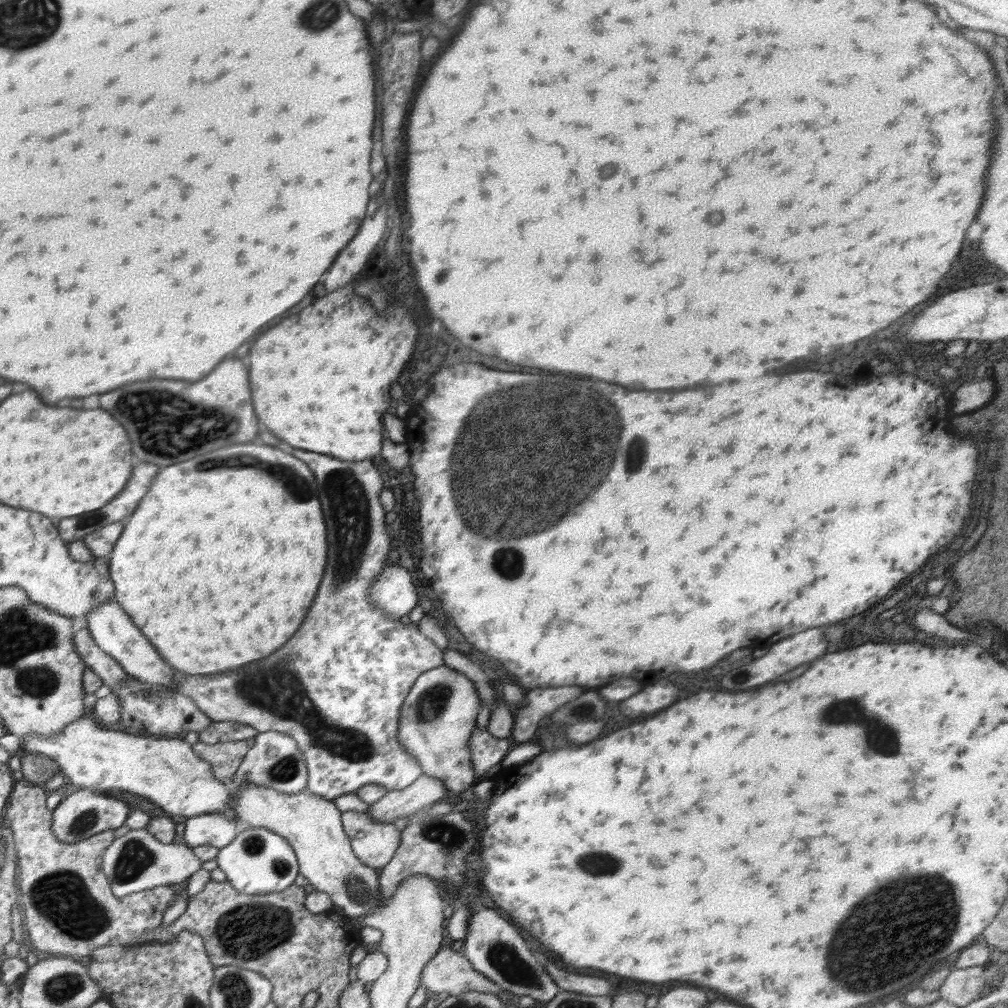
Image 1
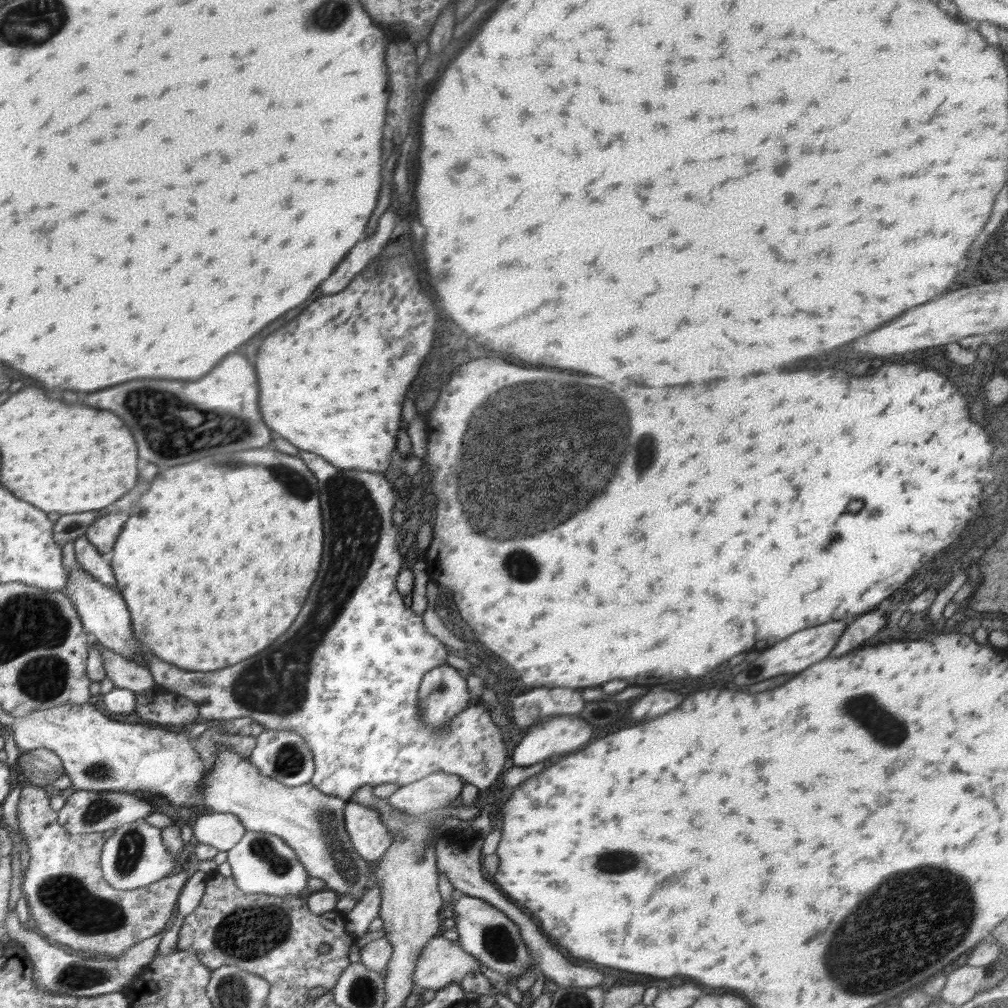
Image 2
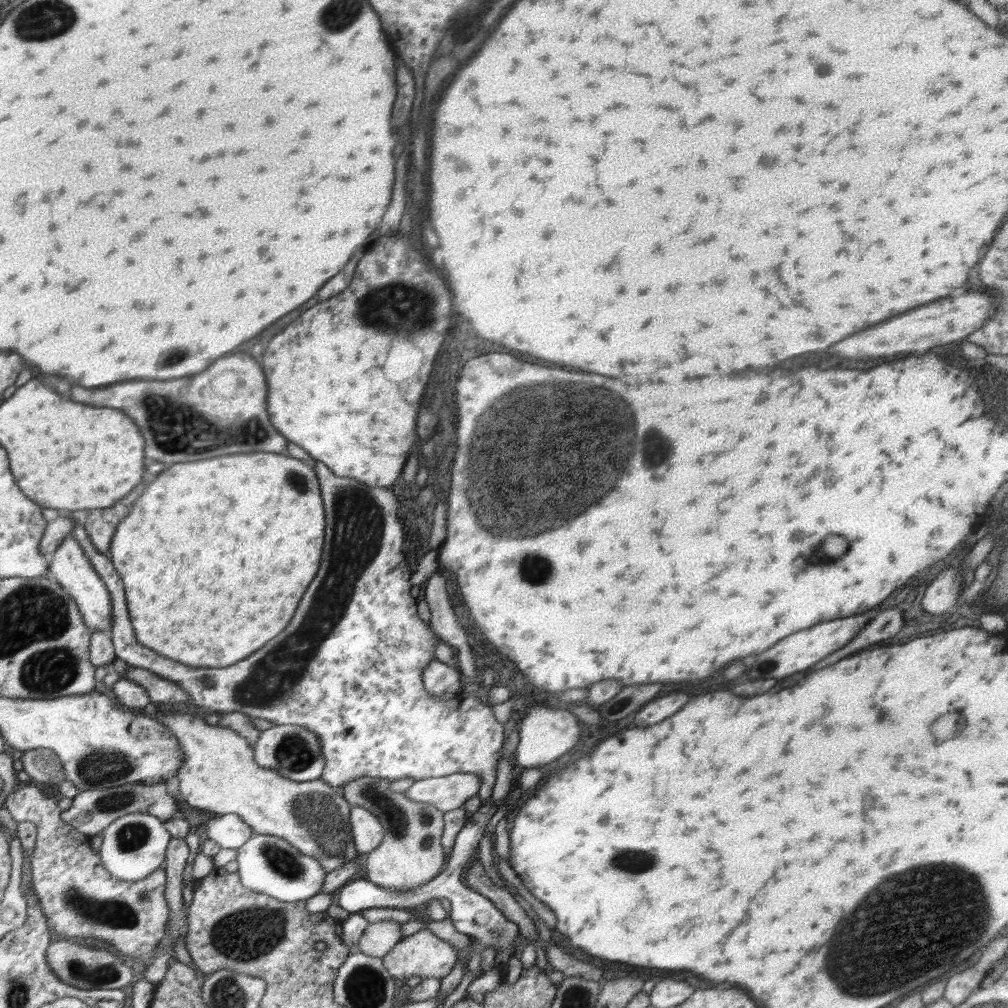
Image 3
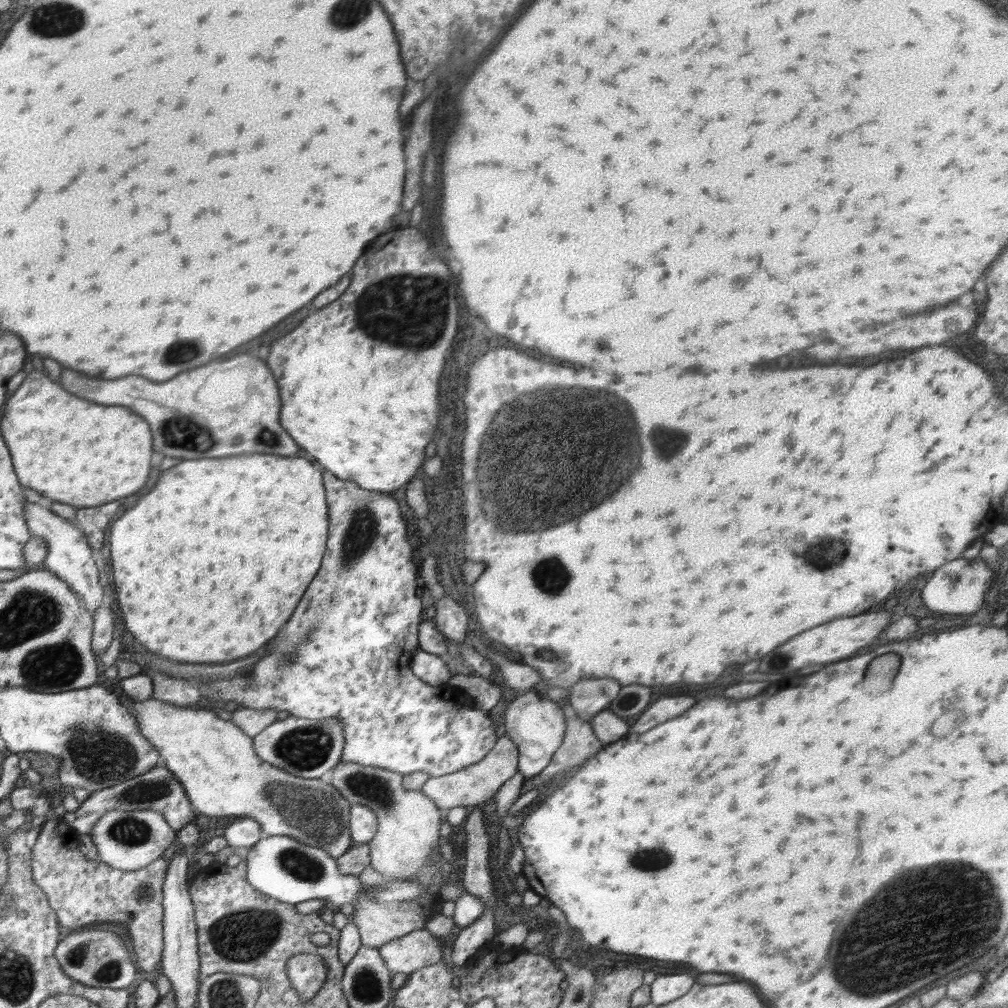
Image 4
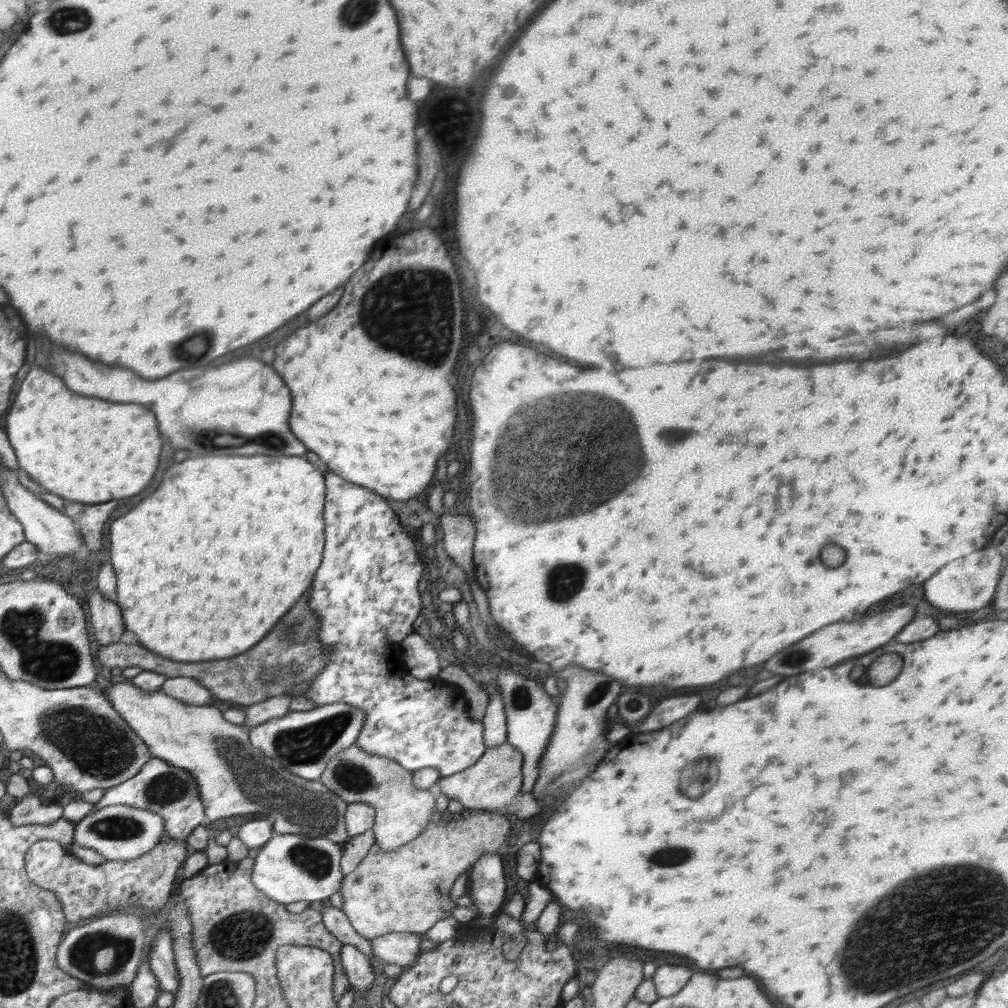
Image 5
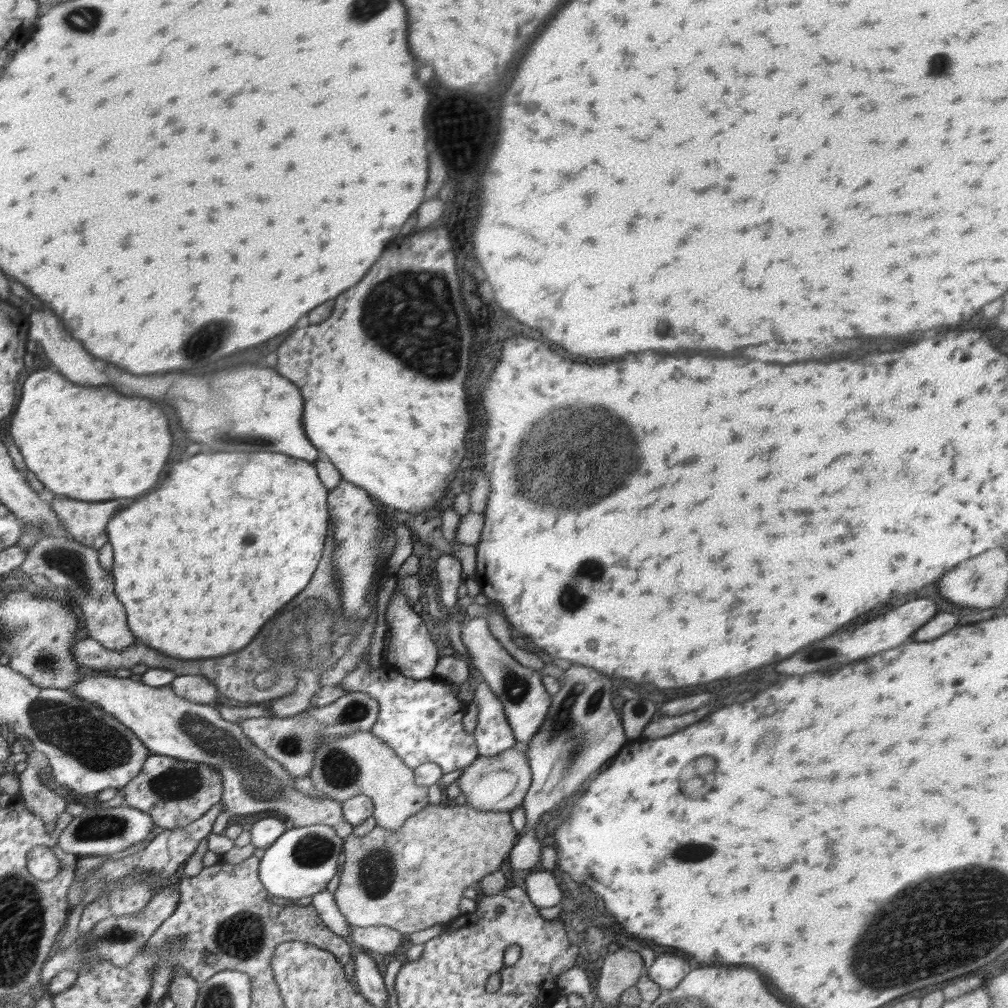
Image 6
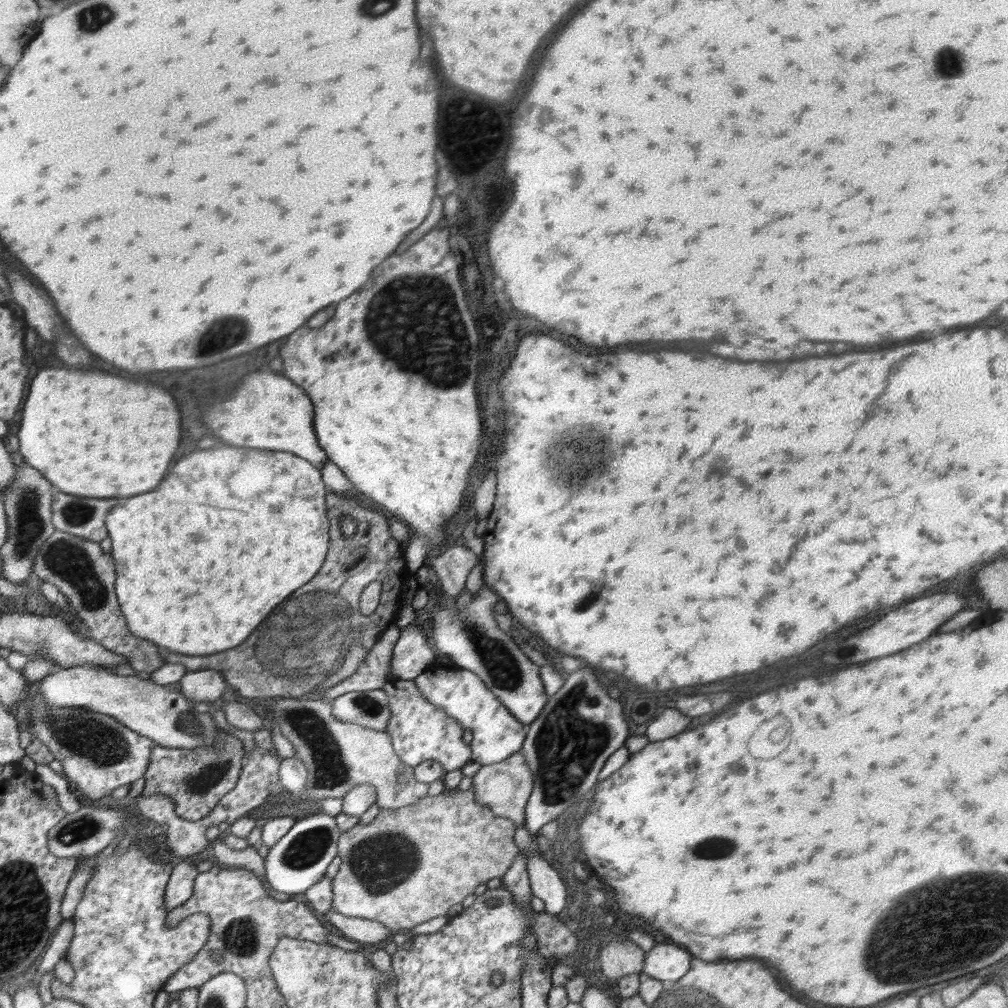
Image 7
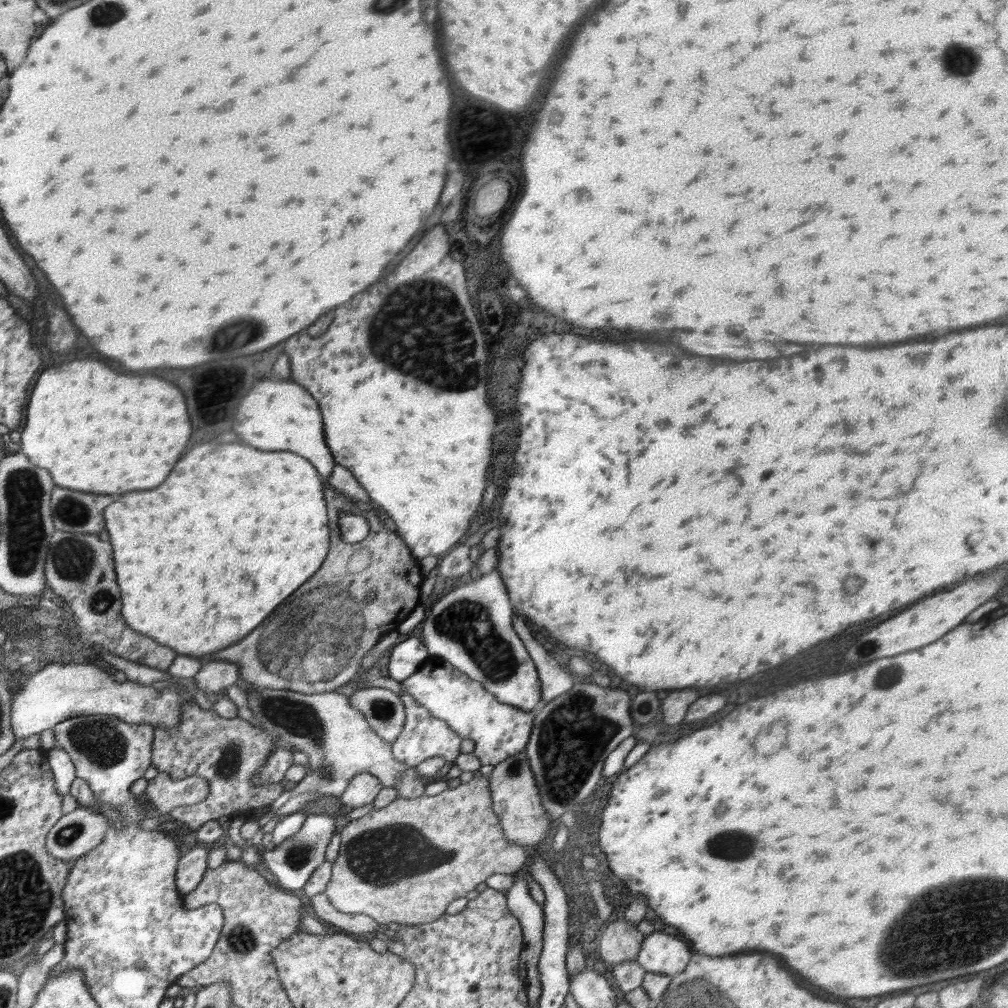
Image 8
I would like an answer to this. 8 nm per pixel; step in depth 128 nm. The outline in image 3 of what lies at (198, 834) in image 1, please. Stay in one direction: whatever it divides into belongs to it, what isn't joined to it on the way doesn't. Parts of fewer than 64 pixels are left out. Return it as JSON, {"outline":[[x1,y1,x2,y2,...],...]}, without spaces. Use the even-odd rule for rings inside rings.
{"outline":[[236,813,209,820,206,829,206,839,214,840,224,849,240,849,255,834]]}

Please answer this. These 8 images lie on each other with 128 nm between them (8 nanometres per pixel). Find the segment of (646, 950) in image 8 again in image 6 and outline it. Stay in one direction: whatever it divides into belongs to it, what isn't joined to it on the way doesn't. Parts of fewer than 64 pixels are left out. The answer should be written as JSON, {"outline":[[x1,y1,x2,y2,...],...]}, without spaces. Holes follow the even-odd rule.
{"outline":[[662,954,655,958,646,973,650,980,660,985,662,990,672,990,691,971,690,964,676,954]]}

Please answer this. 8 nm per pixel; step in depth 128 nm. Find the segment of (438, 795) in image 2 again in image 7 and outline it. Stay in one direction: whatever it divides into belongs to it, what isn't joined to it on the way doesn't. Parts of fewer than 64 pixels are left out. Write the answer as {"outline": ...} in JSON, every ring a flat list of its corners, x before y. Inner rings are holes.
{"outline":[[520,750,511,754,494,764,481,765,478,773,472,777,475,789,475,802,486,806,494,815,498,817,510,818,515,826,526,824,525,811,529,802,529,797,533,792,533,775,531,768,527,765,525,756]]}

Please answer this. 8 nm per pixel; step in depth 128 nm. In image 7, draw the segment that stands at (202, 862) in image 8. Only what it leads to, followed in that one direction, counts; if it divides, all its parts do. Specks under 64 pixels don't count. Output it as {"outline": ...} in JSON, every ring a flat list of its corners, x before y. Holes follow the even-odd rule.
{"outline":[[186,859,174,863,164,892,164,907,167,912,186,902,194,892,194,881,200,872,196,869,195,860]]}

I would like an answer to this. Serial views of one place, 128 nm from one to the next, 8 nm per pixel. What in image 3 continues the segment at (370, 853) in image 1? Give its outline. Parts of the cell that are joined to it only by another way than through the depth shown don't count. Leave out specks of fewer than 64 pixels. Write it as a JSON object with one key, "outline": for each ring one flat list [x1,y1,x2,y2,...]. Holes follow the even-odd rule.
{"outline":[[354,806,349,818,356,852,371,853,383,842,385,830,376,816,364,808]]}

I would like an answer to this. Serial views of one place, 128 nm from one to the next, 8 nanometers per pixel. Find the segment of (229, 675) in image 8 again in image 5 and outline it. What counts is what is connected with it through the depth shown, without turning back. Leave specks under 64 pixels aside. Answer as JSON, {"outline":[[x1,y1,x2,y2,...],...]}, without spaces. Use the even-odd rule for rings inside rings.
{"outline":[[185,676,167,678,160,690,178,700,196,706,206,705,212,698,208,687,204,687,196,679]]}

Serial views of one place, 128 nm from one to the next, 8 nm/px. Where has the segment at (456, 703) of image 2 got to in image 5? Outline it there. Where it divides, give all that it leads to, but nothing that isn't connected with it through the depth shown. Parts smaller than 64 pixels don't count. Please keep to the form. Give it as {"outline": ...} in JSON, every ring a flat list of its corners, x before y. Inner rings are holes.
{"outline":[[415,630,400,643,401,659,409,669,409,674,420,680,438,676,442,669,436,648]]}

